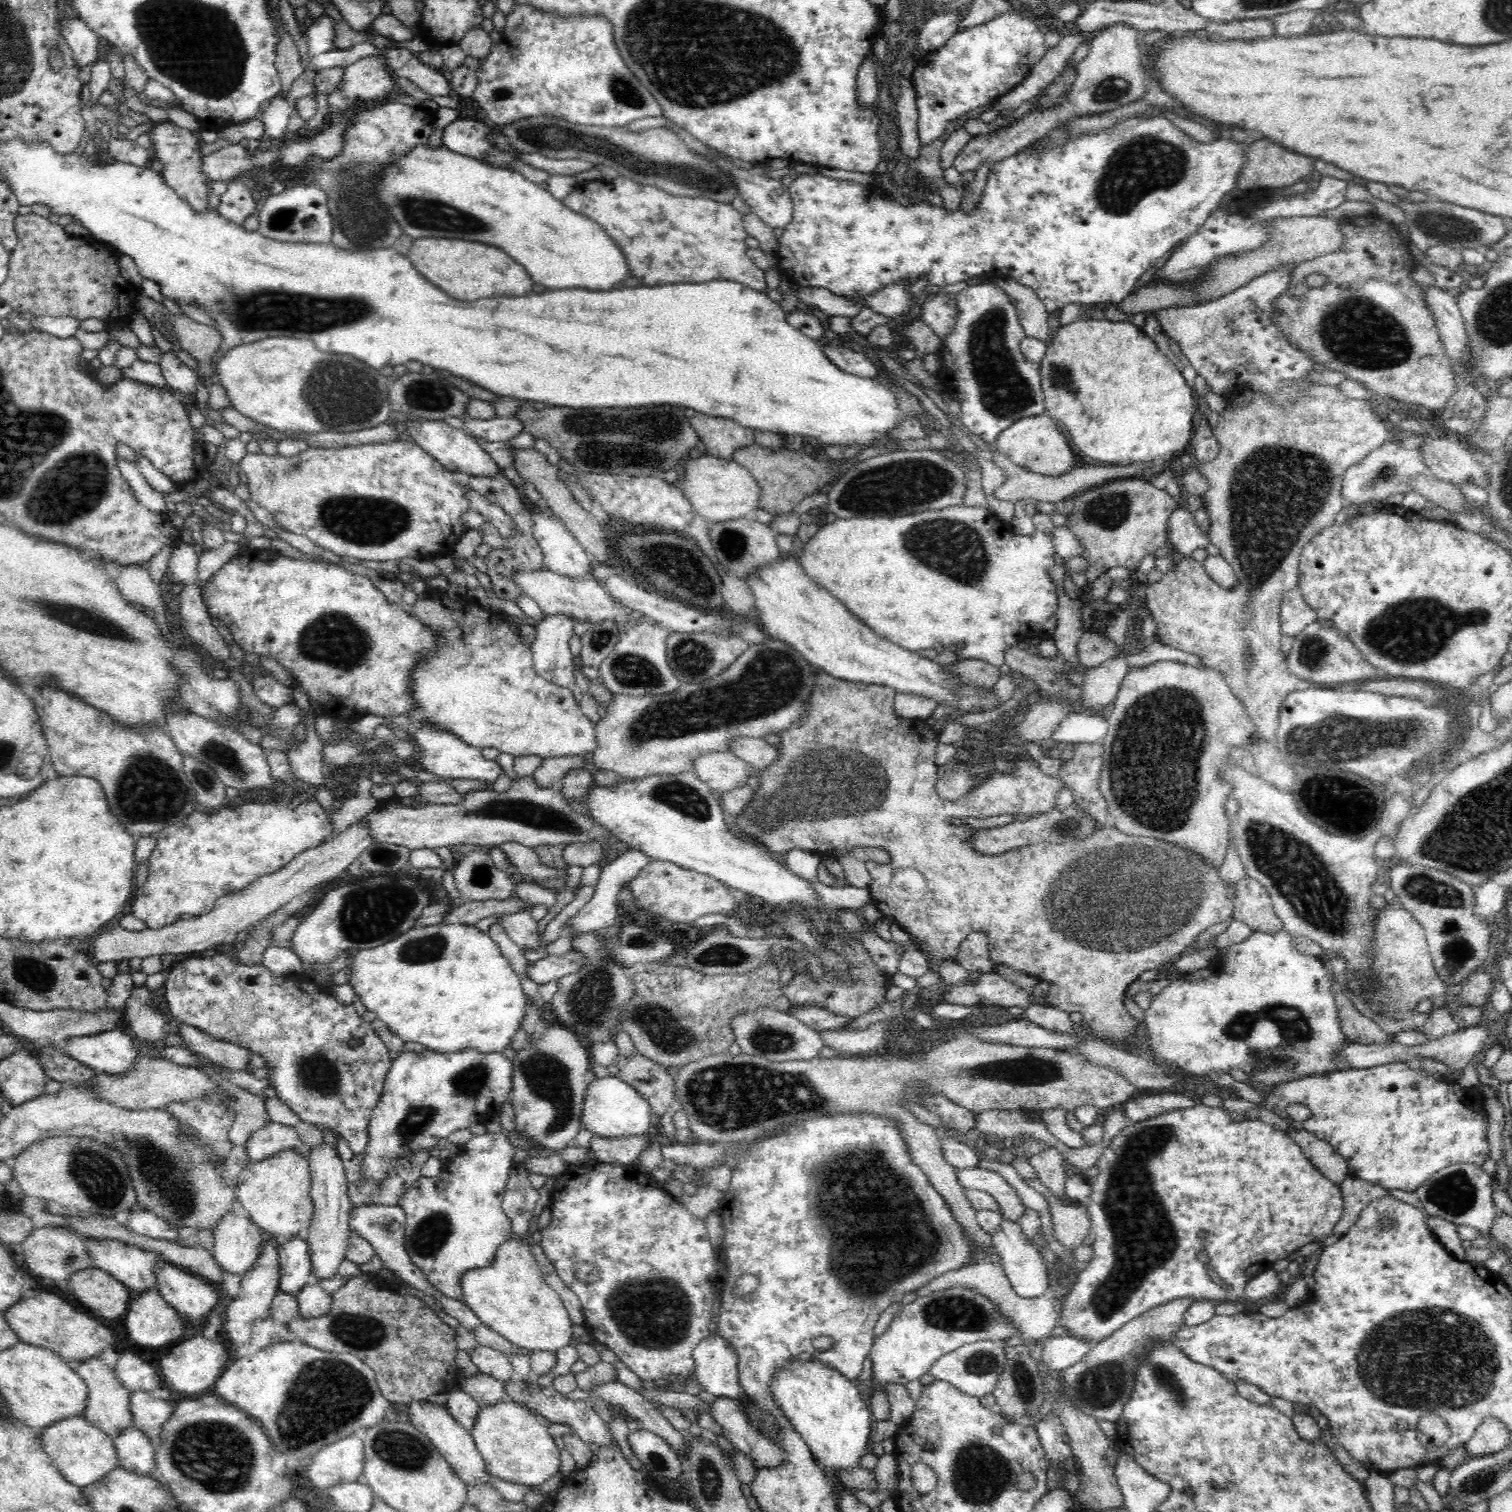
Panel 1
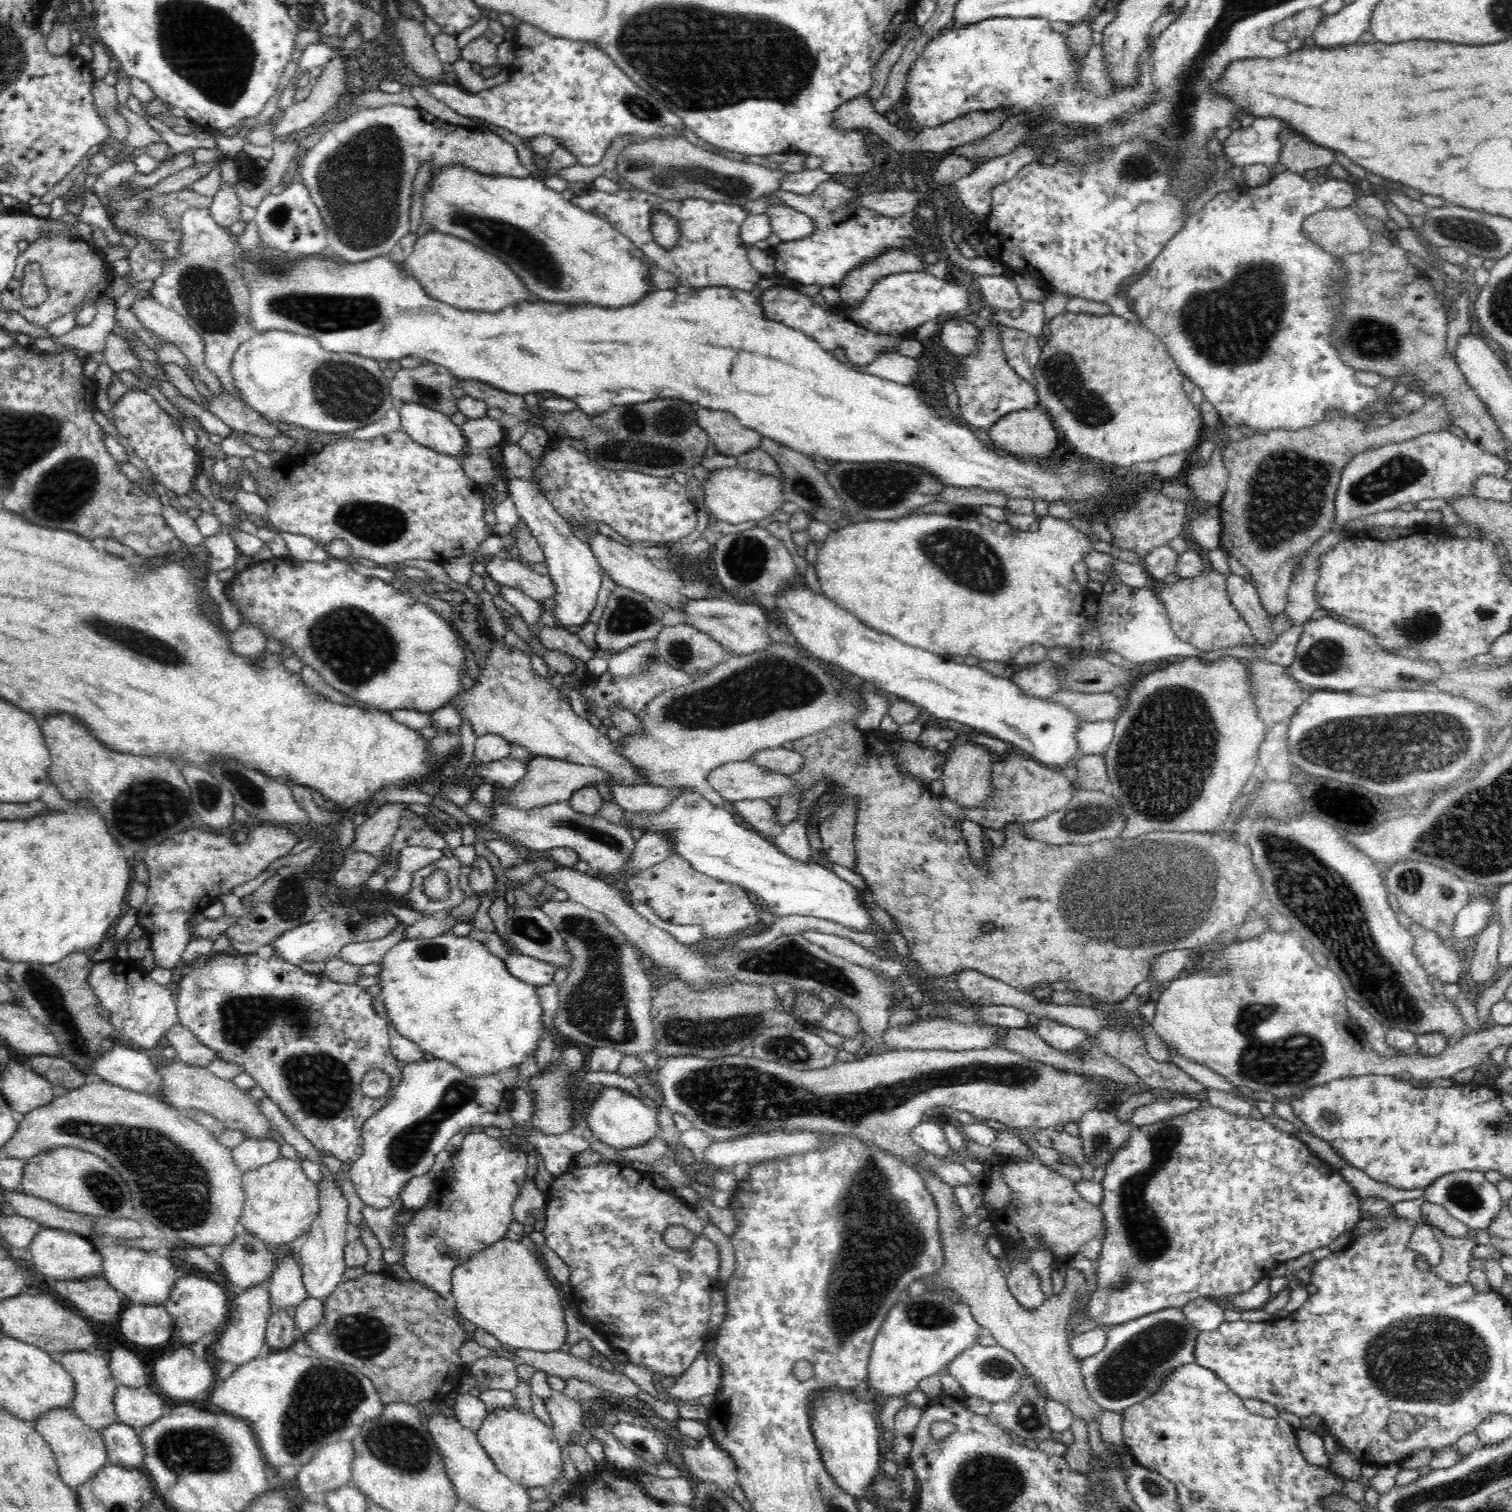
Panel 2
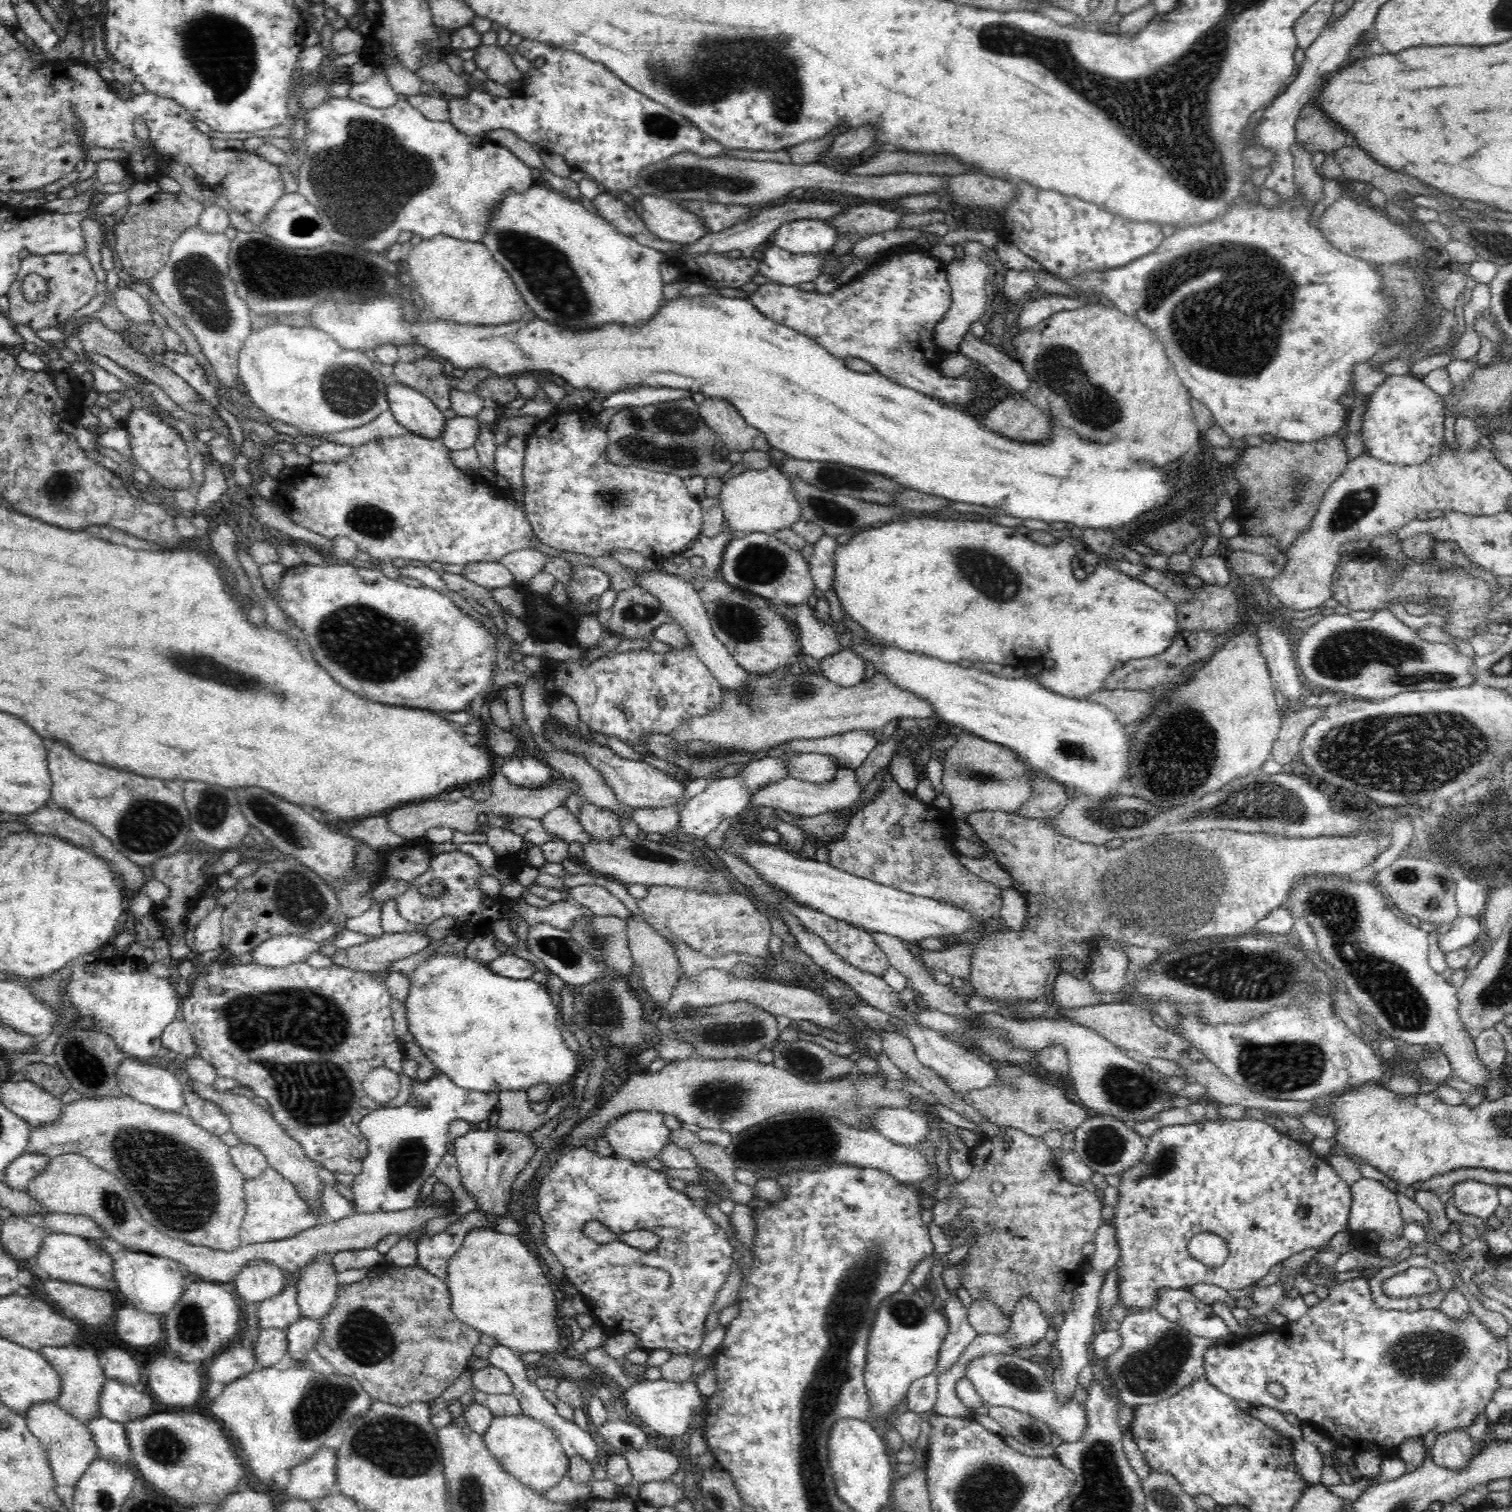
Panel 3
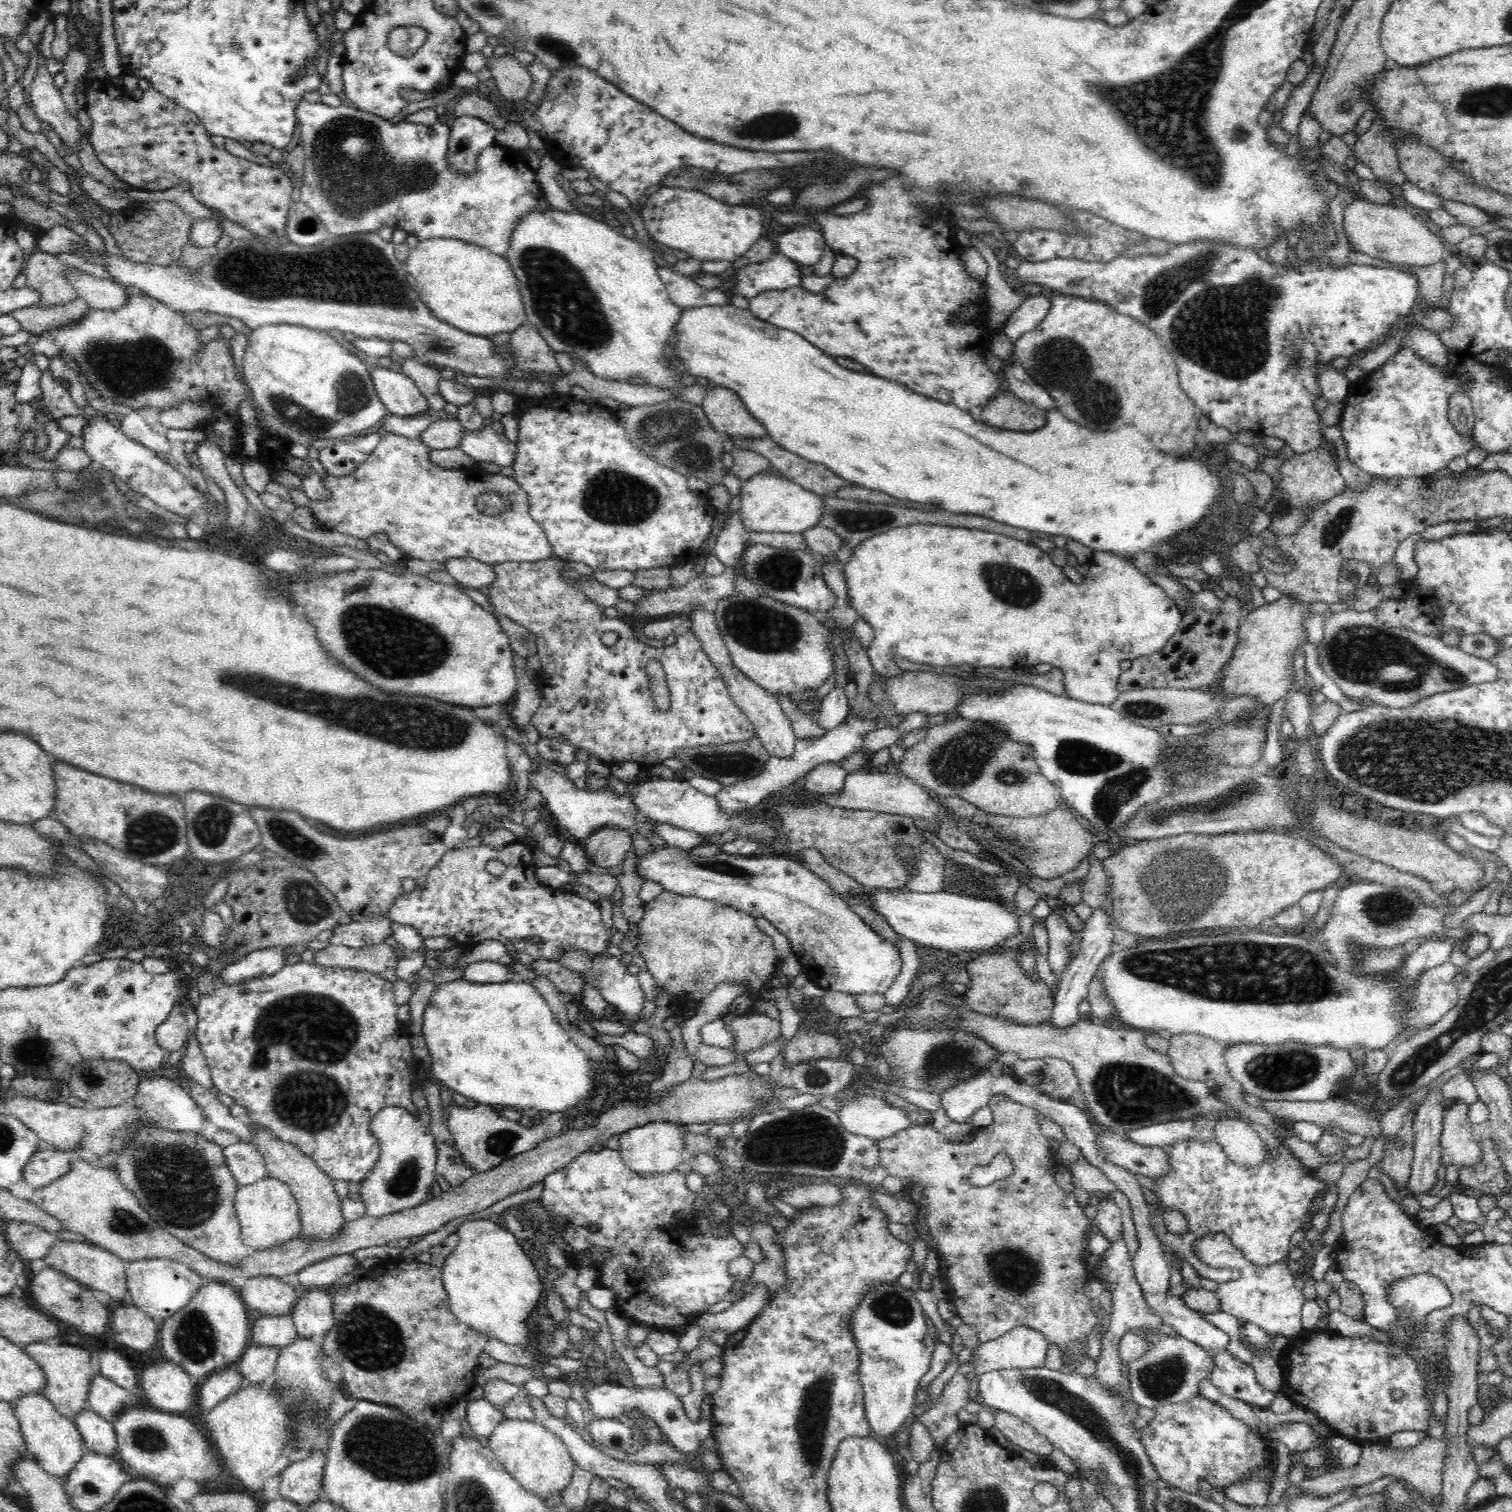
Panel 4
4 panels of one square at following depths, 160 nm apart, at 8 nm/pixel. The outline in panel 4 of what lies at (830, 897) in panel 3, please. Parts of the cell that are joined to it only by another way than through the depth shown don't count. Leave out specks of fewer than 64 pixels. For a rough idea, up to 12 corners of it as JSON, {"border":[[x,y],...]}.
{"border":[[869,890],[920,947],[992,952],[1020,934],[999,900]]}

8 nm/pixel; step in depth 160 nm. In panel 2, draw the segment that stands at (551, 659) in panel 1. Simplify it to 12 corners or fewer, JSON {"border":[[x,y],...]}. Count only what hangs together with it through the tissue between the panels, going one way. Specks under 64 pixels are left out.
{"border":[[507,473],[546,555],[562,629],[588,622],[603,582],[589,544],[532,483]]}

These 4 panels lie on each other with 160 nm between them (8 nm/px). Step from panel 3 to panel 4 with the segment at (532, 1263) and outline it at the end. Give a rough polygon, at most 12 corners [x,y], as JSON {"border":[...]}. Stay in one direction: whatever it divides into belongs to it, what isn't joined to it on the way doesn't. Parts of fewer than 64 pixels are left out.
{"border":[[491,1218],[463,1223],[442,1281],[459,1321],[528,1342],[543,1285]]}

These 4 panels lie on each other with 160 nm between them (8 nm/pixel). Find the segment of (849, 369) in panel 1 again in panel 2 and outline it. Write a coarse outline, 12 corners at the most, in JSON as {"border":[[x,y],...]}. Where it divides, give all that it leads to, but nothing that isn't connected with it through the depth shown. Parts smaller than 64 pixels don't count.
{"border":[[925,270],[826,309],[796,288],[757,293],[768,319],[858,366],[961,314],[967,286]]}

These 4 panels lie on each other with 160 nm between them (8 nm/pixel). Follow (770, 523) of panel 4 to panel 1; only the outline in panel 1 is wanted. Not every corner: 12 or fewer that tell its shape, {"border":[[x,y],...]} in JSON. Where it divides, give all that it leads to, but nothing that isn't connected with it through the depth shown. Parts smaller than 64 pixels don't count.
{"border":[[684,461],[680,484],[711,524],[753,515],[760,485],[741,464]]}

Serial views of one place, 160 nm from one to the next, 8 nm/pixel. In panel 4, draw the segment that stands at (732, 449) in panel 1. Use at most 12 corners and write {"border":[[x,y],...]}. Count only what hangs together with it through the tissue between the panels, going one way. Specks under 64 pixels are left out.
{"border":[[716,385],[702,408],[725,437],[755,439],[766,427],[738,394]]}

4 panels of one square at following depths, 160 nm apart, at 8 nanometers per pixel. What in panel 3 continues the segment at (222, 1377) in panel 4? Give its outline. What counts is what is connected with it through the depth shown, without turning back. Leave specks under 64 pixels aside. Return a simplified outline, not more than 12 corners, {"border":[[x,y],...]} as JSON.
{"border":[[245,1303],[237,1340],[214,1358],[210,1382],[227,1385],[257,1369],[258,1303]]}

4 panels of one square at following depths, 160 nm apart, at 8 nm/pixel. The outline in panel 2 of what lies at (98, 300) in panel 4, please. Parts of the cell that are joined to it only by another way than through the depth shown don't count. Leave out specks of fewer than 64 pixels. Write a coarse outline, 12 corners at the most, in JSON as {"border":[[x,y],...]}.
{"border":[[153,297],[132,302],[142,325],[178,346],[214,397],[222,383],[205,363],[205,342]]}

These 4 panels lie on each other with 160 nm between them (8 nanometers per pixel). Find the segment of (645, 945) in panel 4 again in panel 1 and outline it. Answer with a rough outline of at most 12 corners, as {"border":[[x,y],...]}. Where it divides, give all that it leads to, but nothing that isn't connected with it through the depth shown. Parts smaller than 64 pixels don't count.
{"border":[[661,860],[629,883],[653,921],[732,916],[741,904],[716,878]]}

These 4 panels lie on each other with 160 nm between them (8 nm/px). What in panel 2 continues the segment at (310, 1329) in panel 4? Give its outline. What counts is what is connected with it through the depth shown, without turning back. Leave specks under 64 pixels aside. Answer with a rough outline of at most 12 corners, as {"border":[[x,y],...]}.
{"border":[[322,1178],[320,1212],[298,1254],[307,1297],[344,1281],[348,1203]]}

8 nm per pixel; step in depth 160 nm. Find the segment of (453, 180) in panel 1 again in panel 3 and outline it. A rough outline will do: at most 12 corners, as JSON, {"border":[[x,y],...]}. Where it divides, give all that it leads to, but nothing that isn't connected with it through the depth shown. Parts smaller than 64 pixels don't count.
{"border":[[540,184],[482,243],[536,316],[644,326],[668,255]]}

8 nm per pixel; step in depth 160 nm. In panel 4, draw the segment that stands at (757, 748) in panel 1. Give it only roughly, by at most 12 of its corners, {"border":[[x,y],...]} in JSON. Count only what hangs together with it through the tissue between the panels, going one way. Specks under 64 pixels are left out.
{"border":[[825,762],[806,774],[804,789],[822,796],[842,792],[849,773]]}

